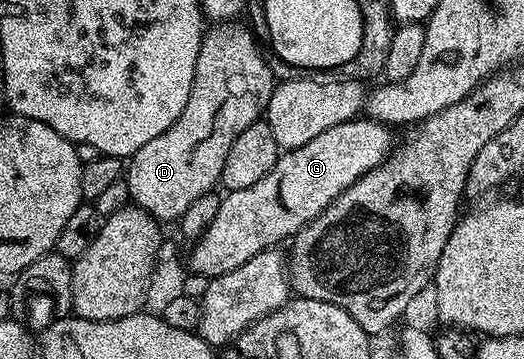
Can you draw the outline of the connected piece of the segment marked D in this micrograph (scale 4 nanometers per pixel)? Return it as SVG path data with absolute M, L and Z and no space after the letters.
M237 20L219 22L204 31L199 60L195 60L195 80L191 84L191 96L187 96L187 104L183 112L179 112L179 120L175 120L175 124L171 124L171 128L167 128L163 136L155 136L155 140L143 144L143 148L139 148L139 152L128 159L123 181L129 189L132 205L148 212L158 223L176 223L183 212L187 212L187 208L191 208L191 204L199 200L199 196L210 193L220 183L223 160L227 160L227 152L231 152L235 136L239 136L243 128L251 128L251 124L258 122L271 100L275 85L273 67L268 61L265 63L253 30L248 25L240 26L239 23Z

